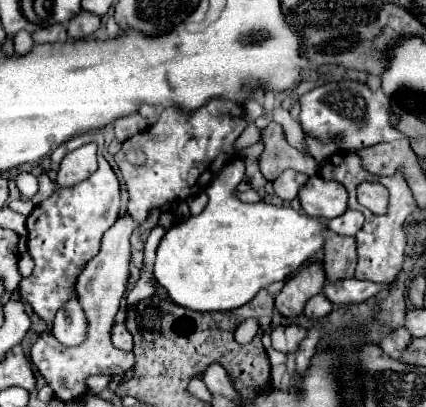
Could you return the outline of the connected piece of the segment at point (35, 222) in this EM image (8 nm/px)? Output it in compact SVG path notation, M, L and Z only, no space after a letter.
M99 149L99 169L91 177L87 177L85 181L81 181L81 183L73 185L73 187L57 189L43 203L39 203L31 211L31 215L27 217L27 229L29 229L27 247L29 247L29 255L33 257L35 267L33 267L31 277L21 279L19 293L33 307L35 315L39 315L43 321L51 323L55 313L69 301L69 297L73 299L77 295L77 289L75 289L77 277L85 269L87 261L93 259L99 253L103 233L119 219L119 205L121 205L121 185L119 185L119 179L113 173L111 165L107 163L107 159L103 157L103 153Z

